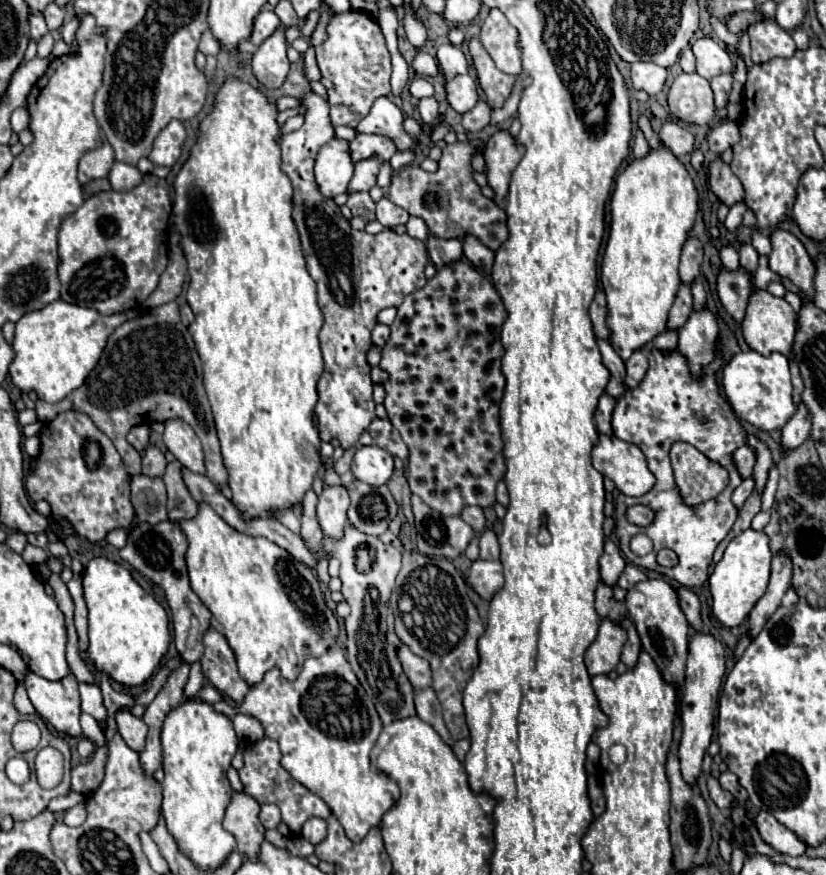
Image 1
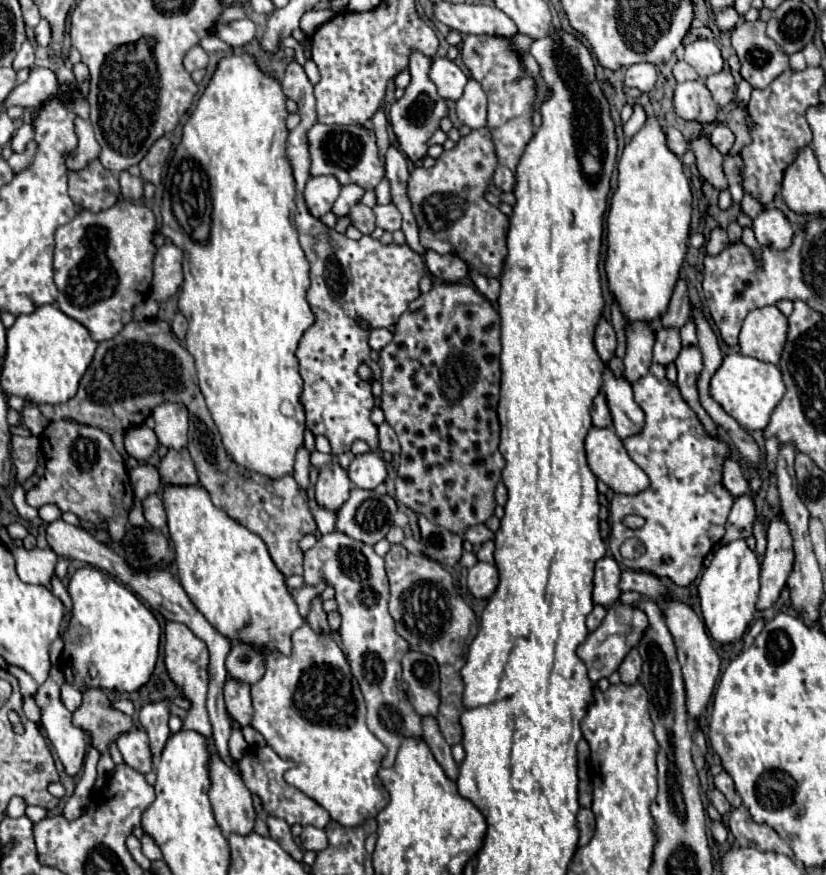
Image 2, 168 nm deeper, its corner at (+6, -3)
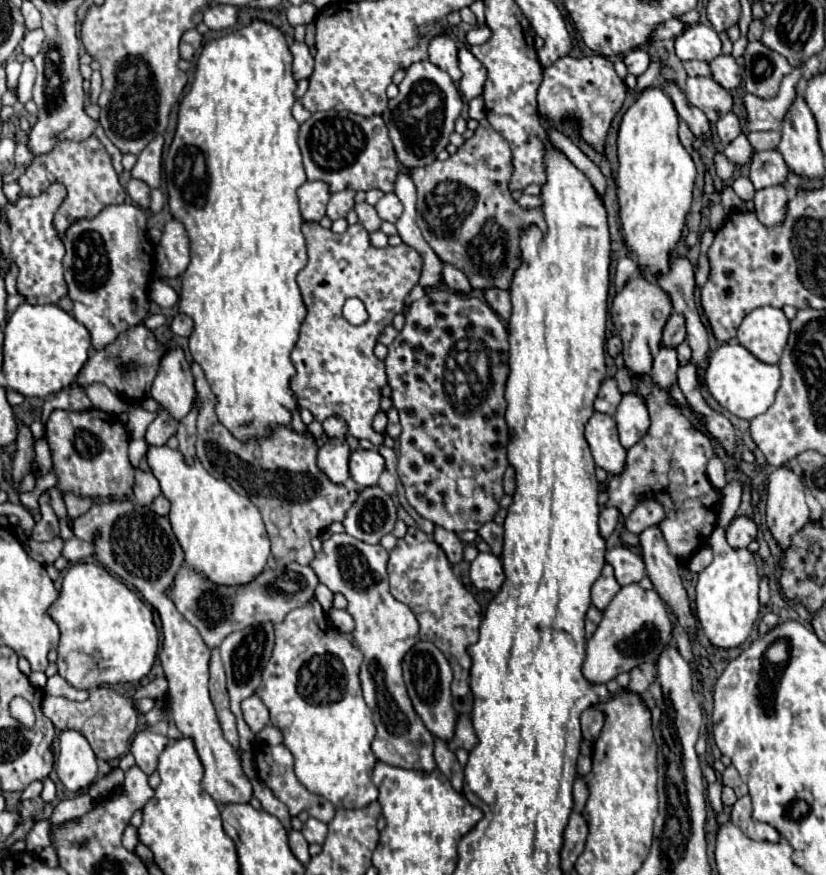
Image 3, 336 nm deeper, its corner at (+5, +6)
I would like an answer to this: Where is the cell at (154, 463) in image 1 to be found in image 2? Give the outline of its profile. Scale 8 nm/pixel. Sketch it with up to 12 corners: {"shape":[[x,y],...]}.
{"shape":[[138,464],[130,472],[134,496],[144,500],[160,492],[160,474],[152,464]]}

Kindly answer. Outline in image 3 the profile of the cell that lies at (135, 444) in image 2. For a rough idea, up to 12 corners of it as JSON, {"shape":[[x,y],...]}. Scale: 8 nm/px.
{"shape":[[161,411],[149,425],[145,441],[165,445],[177,431],[177,421]]}

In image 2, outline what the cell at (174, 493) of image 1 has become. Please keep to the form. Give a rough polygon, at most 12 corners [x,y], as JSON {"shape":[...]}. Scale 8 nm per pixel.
{"shape":[[188,450],[168,454],[160,462],[162,486],[198,482]]}

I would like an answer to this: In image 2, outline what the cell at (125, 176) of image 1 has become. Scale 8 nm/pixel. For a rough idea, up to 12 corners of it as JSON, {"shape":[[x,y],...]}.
{"shape":[[122,172],[120,192],[124,198],[142,200],[142,178]]}

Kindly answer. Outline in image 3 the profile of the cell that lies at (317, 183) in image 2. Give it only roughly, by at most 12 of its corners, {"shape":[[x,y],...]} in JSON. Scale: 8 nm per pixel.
{"shape":[[323,181],[297,189],[303,221],[317,223],[325,215],[331,193]]}

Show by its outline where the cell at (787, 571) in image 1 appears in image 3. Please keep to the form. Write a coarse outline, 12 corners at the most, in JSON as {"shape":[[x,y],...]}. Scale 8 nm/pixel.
{"shape":[[777,467],[767,527],[781,549],[809,521],[805,479]]}

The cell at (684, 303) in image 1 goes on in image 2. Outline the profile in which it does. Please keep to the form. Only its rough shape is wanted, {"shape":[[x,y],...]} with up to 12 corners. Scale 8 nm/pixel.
{"shape":[[678,328],[656,330],[654,362],[666,366],[680,352]]}

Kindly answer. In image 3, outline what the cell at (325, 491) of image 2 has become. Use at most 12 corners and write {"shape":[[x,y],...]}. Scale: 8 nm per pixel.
{"shape":[[345,437],[319,449],[317,465],[333,483],[349,479]]}

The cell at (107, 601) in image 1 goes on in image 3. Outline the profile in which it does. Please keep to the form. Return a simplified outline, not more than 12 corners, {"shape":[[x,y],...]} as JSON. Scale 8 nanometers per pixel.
{"shape":[[95,563],[71,565],[47,615],[57,667],[87,653],[95,685],[139,681],[153,611]]}

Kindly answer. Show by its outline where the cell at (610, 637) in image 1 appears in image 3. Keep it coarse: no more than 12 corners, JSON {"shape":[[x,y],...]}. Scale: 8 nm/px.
{"shape":[[625,585],[587,641],[583,677],[605,685],[655,663],[671,639],[657,591]]}

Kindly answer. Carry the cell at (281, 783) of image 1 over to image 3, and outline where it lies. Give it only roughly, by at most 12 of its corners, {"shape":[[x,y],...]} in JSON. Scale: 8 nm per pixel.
{"shape":[[261,745],[259,779],[291,815],[307,811],[329,823],[335,805],[307,791],[285,745]]}

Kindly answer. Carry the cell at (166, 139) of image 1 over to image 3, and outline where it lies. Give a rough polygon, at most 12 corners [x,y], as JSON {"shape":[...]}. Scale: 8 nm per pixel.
{"shape":[[157,135],[131,169],[151,189],[161,183],[163,137]]}

